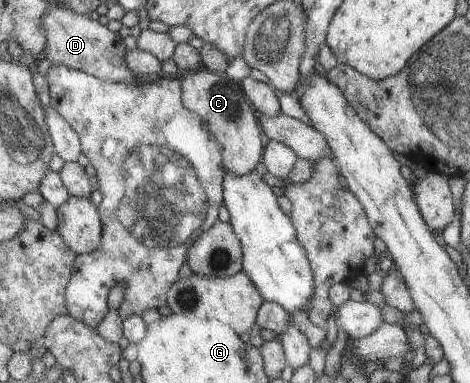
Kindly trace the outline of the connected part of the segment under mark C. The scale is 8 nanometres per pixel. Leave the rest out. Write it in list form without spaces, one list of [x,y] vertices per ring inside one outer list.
[[[202,67],[188,73],[181,83],[181,97],[186,109],[196,112],[205,125],[209,126],[210,133],[217,138],[224,158],[225,171],[237,174],[238,177],[253,172],[264,153],[264,145],[260,139],[262,129],[258,125],[256,111],[246,99],[241,81]]]

